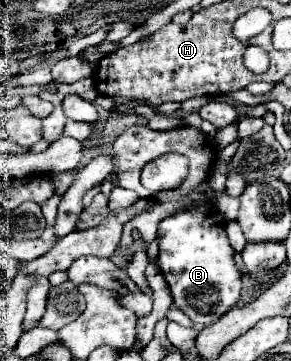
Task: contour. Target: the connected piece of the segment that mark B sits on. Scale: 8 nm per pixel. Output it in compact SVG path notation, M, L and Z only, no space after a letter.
M186 205L174 215L168 215L158 225L160 255L158 267L162 269L174 303L194 321L212 325L228 313L240 299L242 271L234 263L234 249L228 243L226 219L214 205Z

